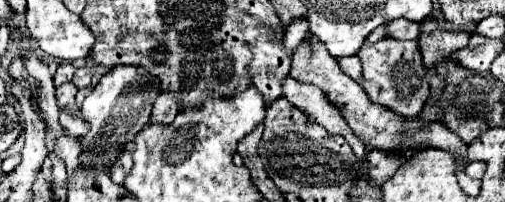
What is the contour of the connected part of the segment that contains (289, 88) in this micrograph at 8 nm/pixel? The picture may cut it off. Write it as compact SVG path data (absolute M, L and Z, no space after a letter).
M288 75L282 81L282 93L294 107L312 115L312 121L320 123L328 133L344 135L348 145L360 159L366 155L366 147L356 139L354 133L350 133L350 127L346 125L346 121L342 121L340 111L328 99L324 99L324 93L318 87Z

